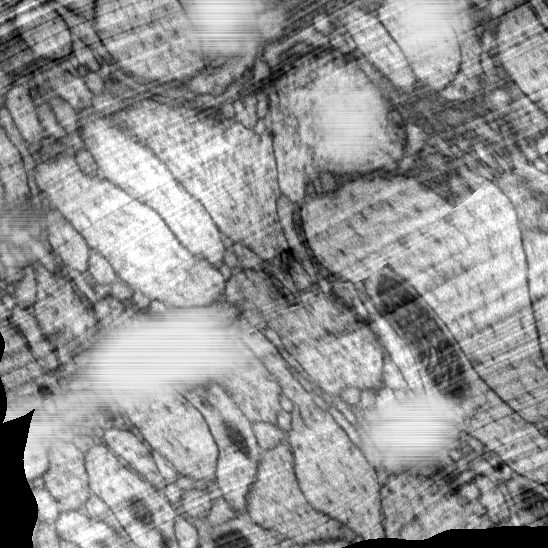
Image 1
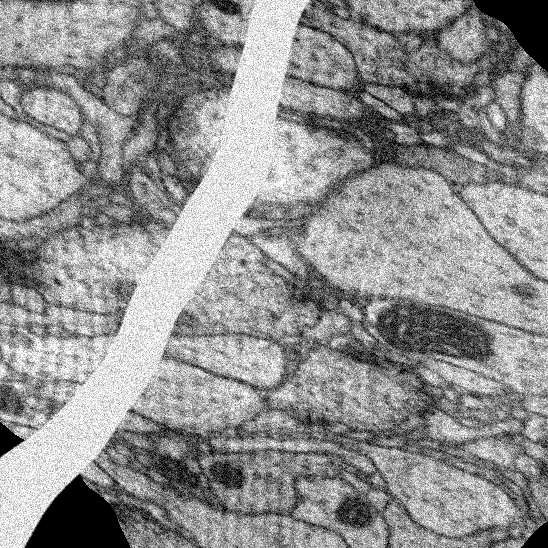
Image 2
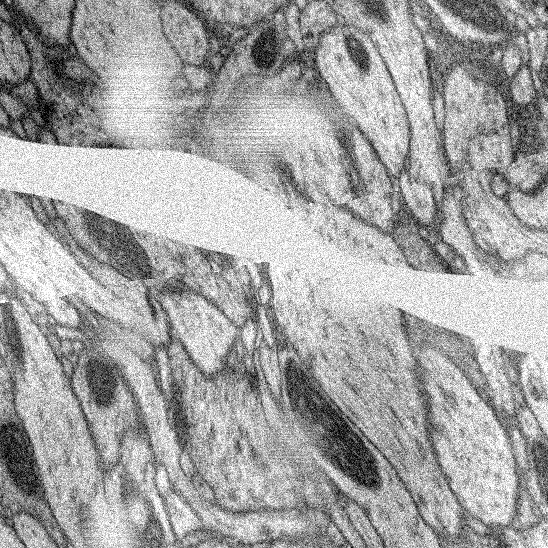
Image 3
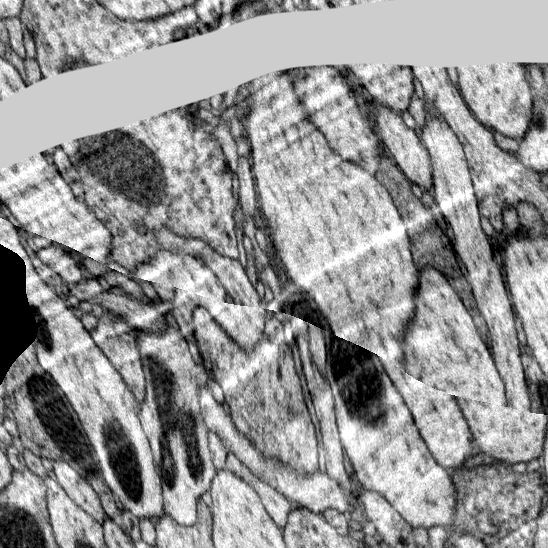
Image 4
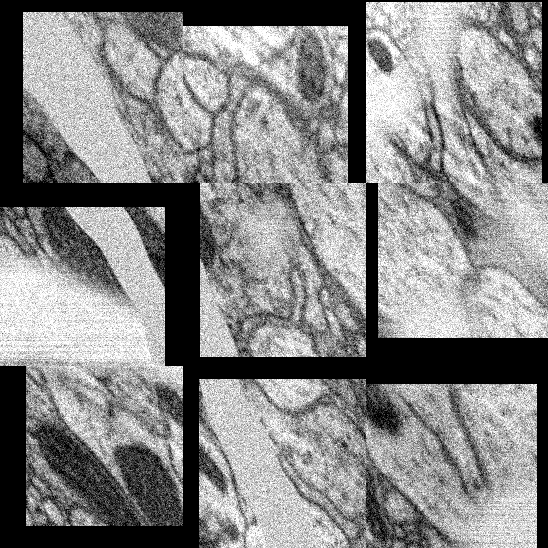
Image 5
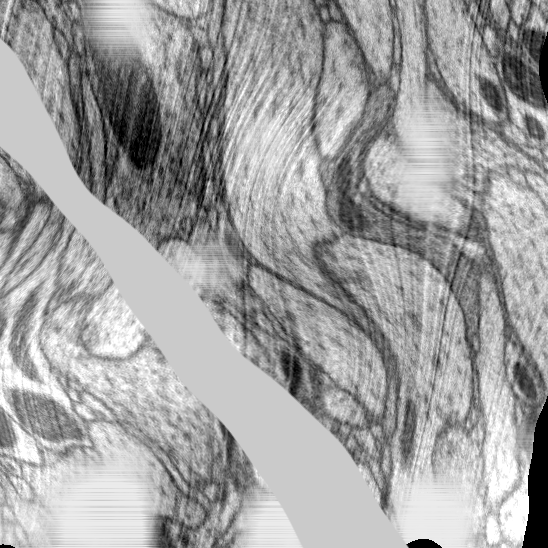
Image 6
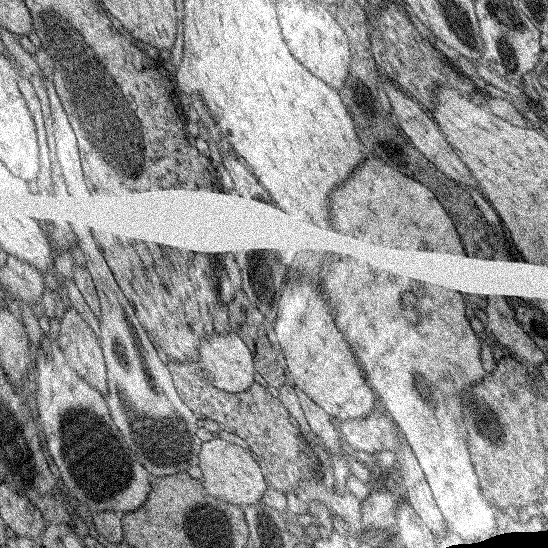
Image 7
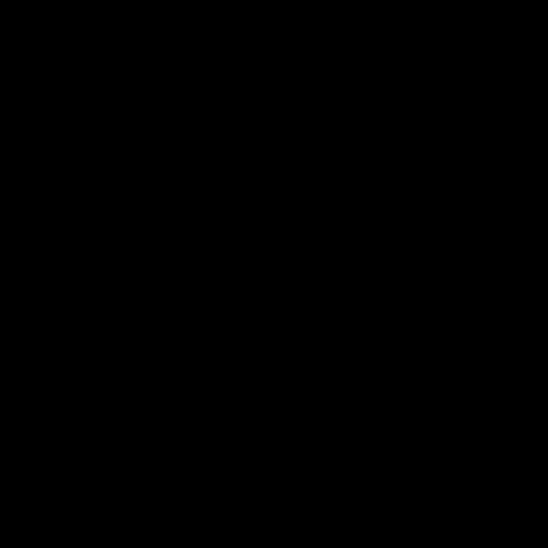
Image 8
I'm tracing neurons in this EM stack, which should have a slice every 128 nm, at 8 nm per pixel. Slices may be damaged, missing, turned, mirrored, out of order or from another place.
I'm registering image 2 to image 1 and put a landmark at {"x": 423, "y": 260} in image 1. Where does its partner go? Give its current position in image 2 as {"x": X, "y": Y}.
{"x": 404, "y": 270}

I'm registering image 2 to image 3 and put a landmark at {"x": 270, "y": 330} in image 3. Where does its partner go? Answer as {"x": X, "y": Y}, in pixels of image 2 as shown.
{"x": 344, "y": 307}

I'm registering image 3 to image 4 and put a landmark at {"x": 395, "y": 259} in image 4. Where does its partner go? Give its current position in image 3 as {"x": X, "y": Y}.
{"x": 378, "y": 323}

